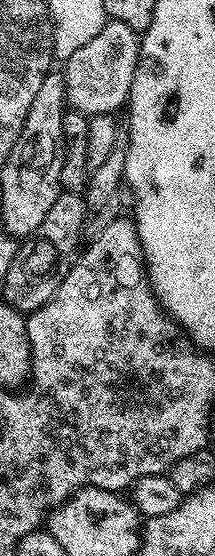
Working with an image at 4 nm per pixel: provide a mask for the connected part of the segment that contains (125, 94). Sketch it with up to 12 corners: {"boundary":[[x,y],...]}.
{"boundary":[[108,20],[62,70],[70,108],[128,104],[140,34]]}

